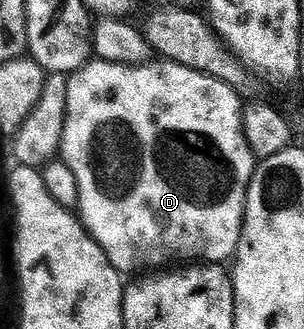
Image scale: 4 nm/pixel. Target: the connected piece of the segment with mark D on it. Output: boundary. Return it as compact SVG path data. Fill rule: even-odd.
M154 59L149 65L144 63L121 63L119 61L89 60L87 65L68 77L68 110L64 124L62 159L74 171L78 179L80 204L78 216L88 233L100 244L110 263L121 275L139 274L141 271L160 271L171 261L176 263L224 263L235 258L240 242L240 232L244 226L244 204L248 202L248 188L256 173L257 158L252 156L246 143L242 127L242 100L228 86L227 80L199 73L190 67L182 67L173 61Z

